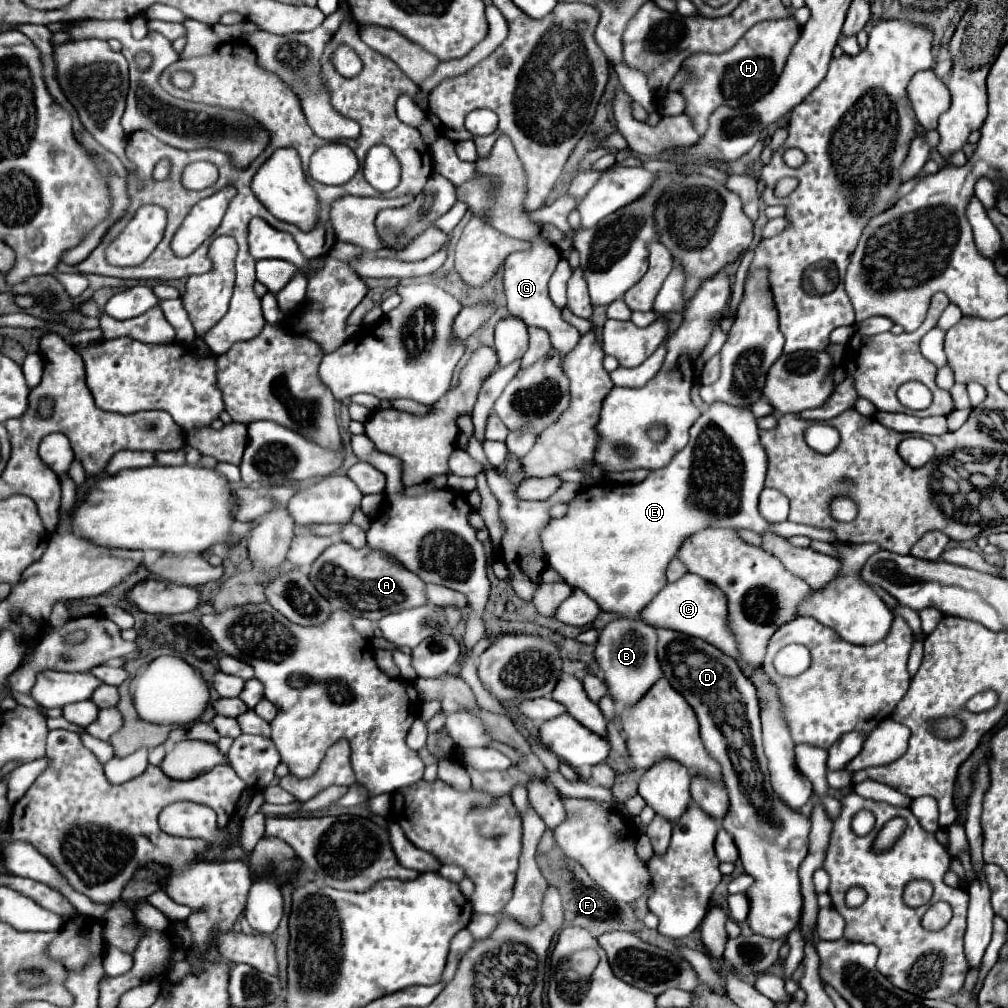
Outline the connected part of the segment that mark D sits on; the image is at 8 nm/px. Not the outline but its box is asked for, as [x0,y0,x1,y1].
[658,628,810,940]

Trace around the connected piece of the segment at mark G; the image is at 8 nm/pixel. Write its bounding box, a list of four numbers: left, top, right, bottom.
[504,234,580,354]

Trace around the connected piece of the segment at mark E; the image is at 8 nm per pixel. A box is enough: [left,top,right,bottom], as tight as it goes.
[542,402,816,618]

